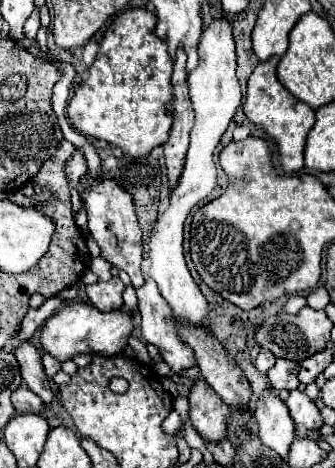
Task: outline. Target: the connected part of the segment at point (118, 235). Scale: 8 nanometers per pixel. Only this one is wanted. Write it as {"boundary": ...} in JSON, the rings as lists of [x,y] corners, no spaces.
{"boundary":[[[97,176],[95,184],[85,188],[81,192],[81,200],[87,212],[87,228],[89,234],[95,238],[97,246],[101,248],[101,256],[117,266],[119,270],[125,270],[131,278],[131,284],[135,288],[143,286],[143,276],[141,276],[141,260],[143,260],[143,234],[139,228],[139,220],[133,208],[133,196],[123,190],[115,180],[109,180],[105,176]]]}

